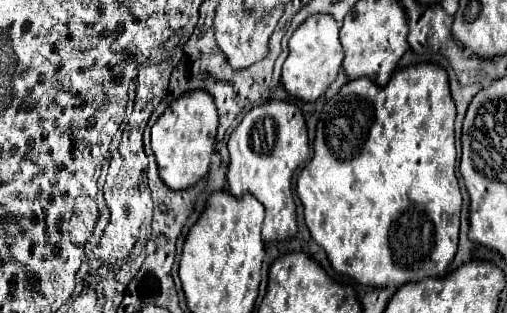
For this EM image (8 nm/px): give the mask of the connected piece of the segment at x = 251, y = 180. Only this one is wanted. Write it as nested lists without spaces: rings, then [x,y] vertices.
[[[267,100],[249,110],[243,122],[229,136],[229,170],[227,186],[235,198],[253,194],[265,206],[263,240],[287,240],[297,234],[297,214],[291,194],[293,172],[309,158],[307,126],[301,110],[283,100]]]

